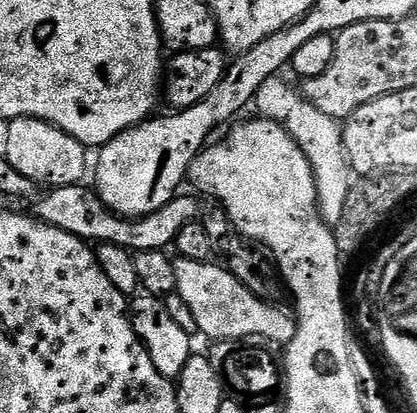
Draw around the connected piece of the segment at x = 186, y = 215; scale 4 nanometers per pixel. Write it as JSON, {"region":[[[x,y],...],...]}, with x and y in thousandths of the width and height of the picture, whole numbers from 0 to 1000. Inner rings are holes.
{"region":[[[177,443],[163,453],[127,453],[110,467],[115,472],[103,484],[96,479],[82,494],[82,499],[86,496],[82,518],[106,540],[127,545],[156,564],[175,564],[187,579],[201,581],[211,591],[269,588],[290,593],[317,613],[388,608],[408,600],[420,586],[424,564],[444,545],[470,538],[482,521],[475,492],[480,484],[465,470],[458,475],[432,467],[405,487],[405,496],[376,506],[376,516],[357,516],[343,530],[302,530],[300,523],[259,506],[242,487],[237,465],[209,448]]]}

